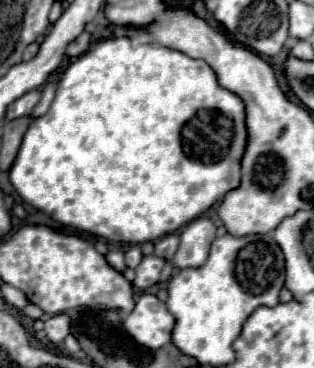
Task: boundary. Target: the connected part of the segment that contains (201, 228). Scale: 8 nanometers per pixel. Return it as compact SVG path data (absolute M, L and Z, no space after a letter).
M199 217L187 223L181 231L181 243L173 257L173 265L179 269L203 265L209 253L209 245L215 239L215 233L217 227L207 217Z

